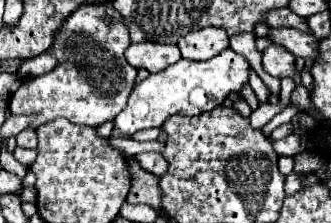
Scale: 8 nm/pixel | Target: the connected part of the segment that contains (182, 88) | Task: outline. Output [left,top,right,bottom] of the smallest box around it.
[113,48,249,136]

